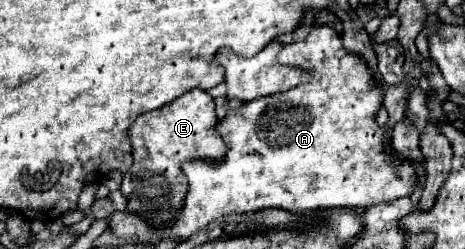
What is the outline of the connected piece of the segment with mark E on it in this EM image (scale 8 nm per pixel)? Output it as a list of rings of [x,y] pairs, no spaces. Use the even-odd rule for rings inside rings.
[[[192,90],[178,100],[138,116],[130,128],[134,164],[130,172],[124,174],[122,194],[128,198],[128,212],[144,216],[152,228],[164,228],[168,222],[176,220],[188,192],[188,180],[184,178],[182,164],[198,158],[206,162],[220,162],[226,156],[226,144],[216,132],[216,112],[214,100],[204,90]]]

